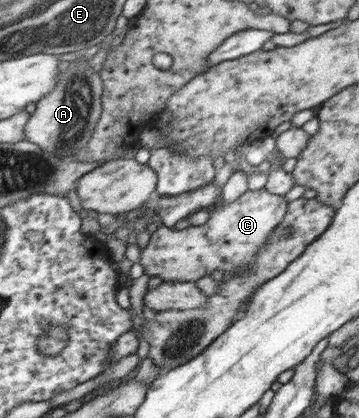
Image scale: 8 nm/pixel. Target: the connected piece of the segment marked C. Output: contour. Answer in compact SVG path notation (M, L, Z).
M264 188L246 190L236 201L212 209L208 219L200 226L173 230L162 226L150 235L148 245L140 251L139 263L148 276L158 276L163 282L195 282L214 269L223 271L224 277L242 273L255 262L268 237L286 215L289 203L280 195Z

